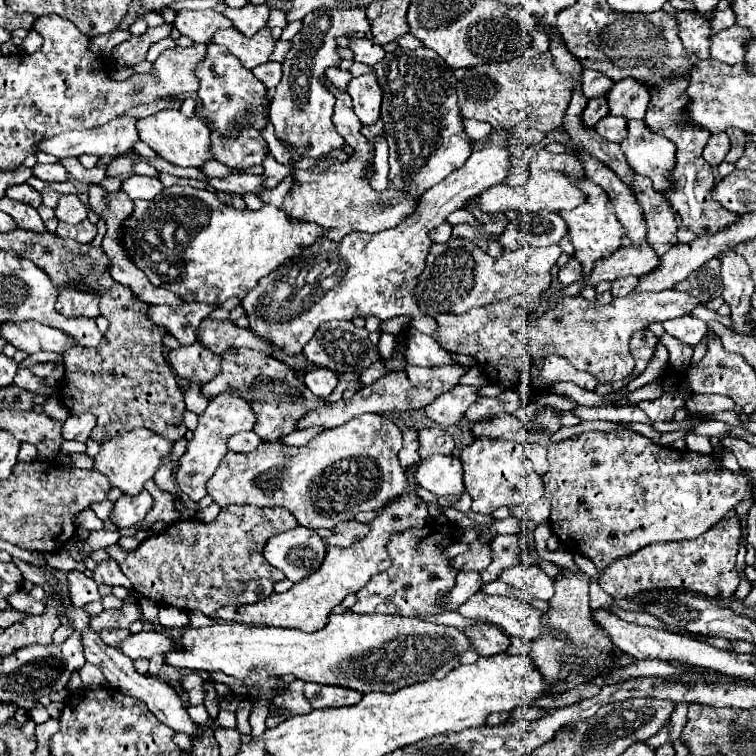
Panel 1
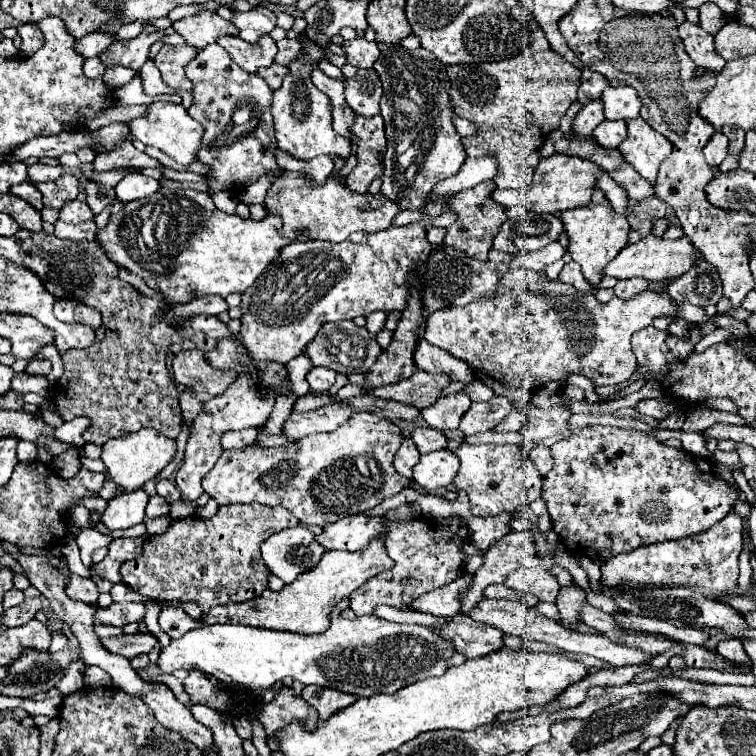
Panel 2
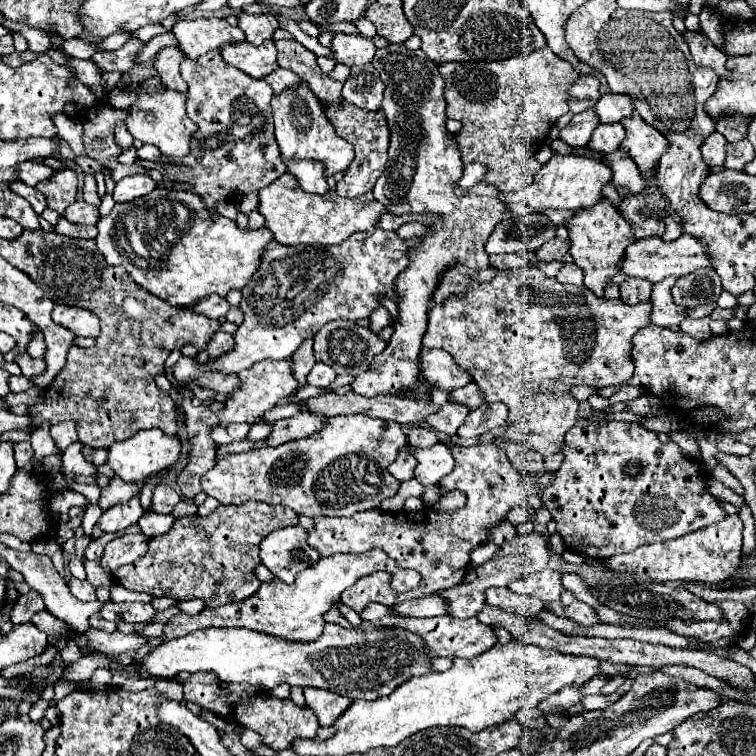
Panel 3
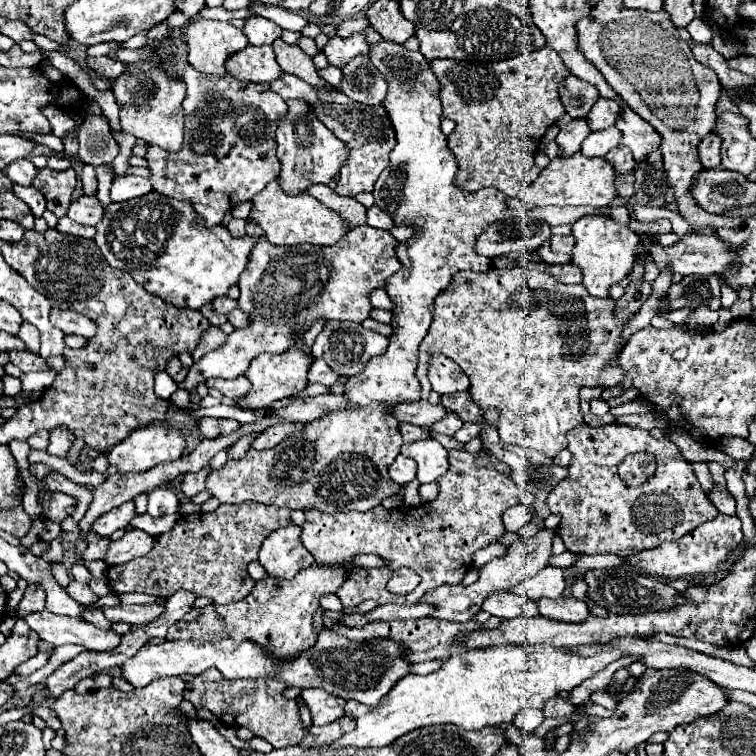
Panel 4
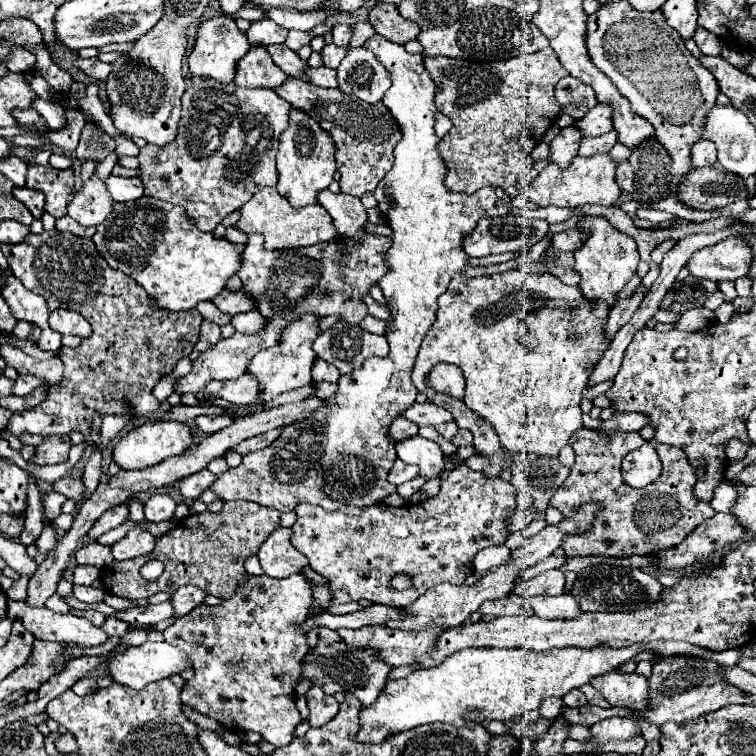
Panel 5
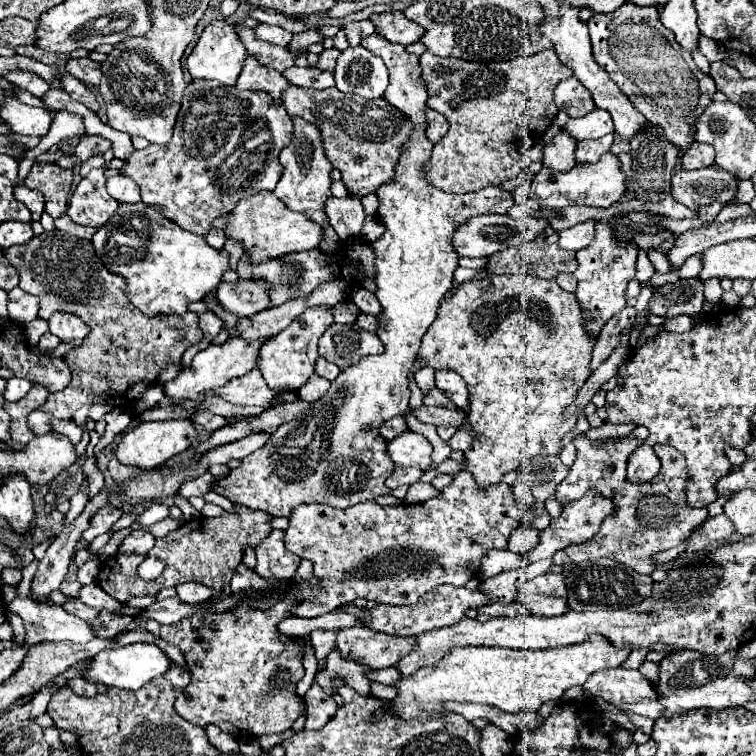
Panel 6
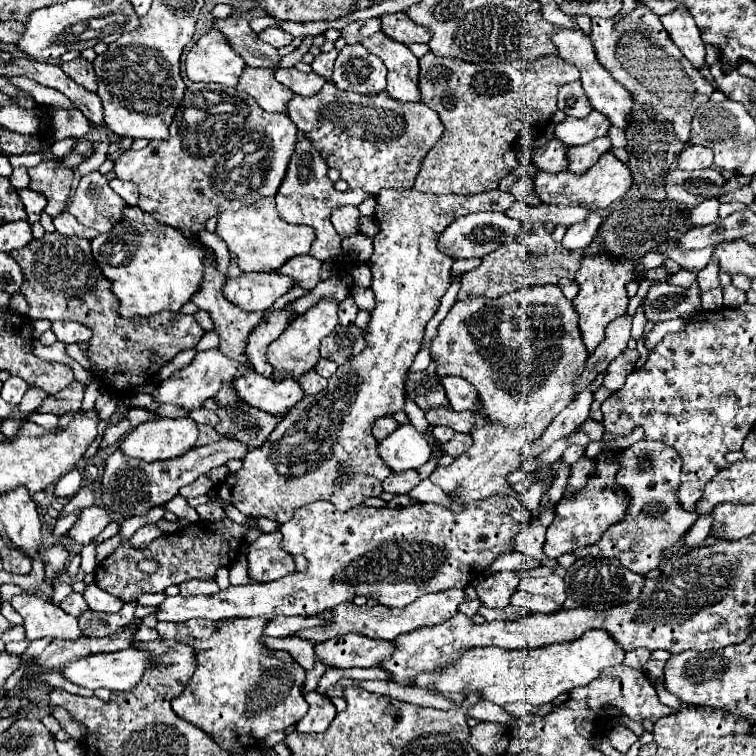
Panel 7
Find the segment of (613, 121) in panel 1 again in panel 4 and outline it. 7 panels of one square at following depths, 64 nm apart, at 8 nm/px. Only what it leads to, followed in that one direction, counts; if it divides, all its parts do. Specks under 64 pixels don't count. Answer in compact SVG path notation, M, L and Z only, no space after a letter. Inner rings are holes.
M610 126L610 130L592 132L582 142L582 154L584 156L606 156L612 148L616 148L620 142L620 130L616 126Z

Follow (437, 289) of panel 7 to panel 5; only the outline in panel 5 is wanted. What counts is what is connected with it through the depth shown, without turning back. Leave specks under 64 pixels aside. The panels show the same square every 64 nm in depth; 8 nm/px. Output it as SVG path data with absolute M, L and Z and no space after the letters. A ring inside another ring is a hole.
M374 34L370 40L366 40L364 48L372 50L374 56L392 74L392 86L384 94L382 102L394 114L404 134L394 150L396 160L392 170L384 176L384 182L380 182L380 186L374 190L378 208L382 210L386 224L392 228L392 246L384 254L384 264L388 266L388 272L378 282L386 306L390 310L390 318L386 320L386 332L384 332L390 344L390 352L386 358L378 358L378 356L366 358L358 370L352 370L350 374L342 374L338 380L336 394L326 398L326 404L322 408L314 410L302 422L298 420L294 424L284 426L280 438L276 438L272 446L246 454L240 466L230 468L222 476L218 476L210 488L226 502L248 500L266 508L276 508L280 512L290 512L302 502L316 504L326 510L340 510L344 506L370 506L396 492L396 486L392 486L386 480L396 460L396 452L394 452L396 440L388 438L388 426L394 418L398 418L406 408L414 404L416 388L410 380L410 374L422 338L432 326L432 322L436 320L436 310L438 310L436 300L440 294L444 294L452 276L468 266L468 256L464 254L464 250L460 250L460 240L464 238L464 234L468 234L468 230L474 230L480 218L506 216L512 210L512 198L502 188L480 188L474 194L454 194L448 192L446 186L442 184L446 166L442 164L442 158L436 154L436 142L440 140L434 134L436 106L432 104L432 98L436 86L428 78L428 72L422 62L422 54L408 54L404 46L392 44L380 34Z

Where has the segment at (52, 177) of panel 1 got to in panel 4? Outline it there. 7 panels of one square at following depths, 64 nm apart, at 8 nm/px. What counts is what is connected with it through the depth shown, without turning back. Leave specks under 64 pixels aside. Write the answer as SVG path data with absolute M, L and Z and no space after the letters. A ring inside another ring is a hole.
M18 158L16 162L10 162L10 164L4 168L4 172L6 172L6 176L8 176L14 184L30 186L30 182L36 178L38 168L36 168L28 158Z

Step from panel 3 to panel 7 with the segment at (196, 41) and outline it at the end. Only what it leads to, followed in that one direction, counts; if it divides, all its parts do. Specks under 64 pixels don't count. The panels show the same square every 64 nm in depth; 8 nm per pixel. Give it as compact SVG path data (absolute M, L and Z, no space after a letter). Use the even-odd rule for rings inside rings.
M216 30L204 34L186 56L186 76L190 82L236 86L244 68L244 60L232 54L230 46L224 46L224 38Z

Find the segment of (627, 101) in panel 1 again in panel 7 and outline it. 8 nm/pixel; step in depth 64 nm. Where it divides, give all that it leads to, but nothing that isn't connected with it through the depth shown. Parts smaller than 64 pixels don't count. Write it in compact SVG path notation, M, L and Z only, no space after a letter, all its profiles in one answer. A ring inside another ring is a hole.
M592 112L586 118L564 118L560 124L554 126L554 136L566 146L580 146L586 142L592 142L598 136L604 136L606 130L610 128L608 118L600 112Z

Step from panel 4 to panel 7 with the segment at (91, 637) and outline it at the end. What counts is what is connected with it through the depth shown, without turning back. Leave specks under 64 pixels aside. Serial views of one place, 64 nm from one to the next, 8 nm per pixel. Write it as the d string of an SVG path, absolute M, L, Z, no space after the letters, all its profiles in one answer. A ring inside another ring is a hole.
M22 592L18 596L12 596L10 604L24 618L24 628L26 628L24 646L42 636L64 638L64 640L74 640L82 636L74 616L66 614L60 606L44 602L44 598L36 594Z

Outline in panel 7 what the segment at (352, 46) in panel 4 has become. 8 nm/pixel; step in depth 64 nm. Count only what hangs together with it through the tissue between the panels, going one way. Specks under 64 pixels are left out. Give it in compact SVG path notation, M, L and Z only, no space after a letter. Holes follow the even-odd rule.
M338 50L322 52L318 58L314 58L312 70L314 70L318 76L322 76L324 80L330 80L330 76L332 76L332 66L334 66L336 56L338 56Z

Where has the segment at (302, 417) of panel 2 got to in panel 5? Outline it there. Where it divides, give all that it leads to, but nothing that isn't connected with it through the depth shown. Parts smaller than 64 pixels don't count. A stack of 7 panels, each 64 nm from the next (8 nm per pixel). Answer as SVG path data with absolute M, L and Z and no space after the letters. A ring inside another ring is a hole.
M276 428L276 430L268 430L268 432L264 432L264 434L256 434L256 436L244 440L244 442L236 444L232 450L234 450L236 454L240 454L240 456L246 456L248 452L262 450L262 448L270 446L278 436L280 436L280 430L278 430L278 428Z

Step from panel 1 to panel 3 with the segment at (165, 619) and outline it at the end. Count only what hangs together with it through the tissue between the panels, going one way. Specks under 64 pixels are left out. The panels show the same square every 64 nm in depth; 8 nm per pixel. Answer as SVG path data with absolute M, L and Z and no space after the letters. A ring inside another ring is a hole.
M370 550L364 554L336 554L332 558L318 560L308 570L302 570L296 576L294 584L284 584L282 580L276 578L274 582L262 582L256 594L252 594L242 602L232 602L216 608L206 606L196 616L180 614L166 624L164 634L166 638L178 638L196 630L218 626L218 628L248 628L288 642L314 642L322 634L322 628L326 624L322 618L324 612L328 612L332 604L340 600L342 590L352 586L352 582L356 582L358 578L378 570L386 570L392 574L391 586L398 592L416 588L421 580L418 572L396 566L396 562L390 556L386 556L382 550Z

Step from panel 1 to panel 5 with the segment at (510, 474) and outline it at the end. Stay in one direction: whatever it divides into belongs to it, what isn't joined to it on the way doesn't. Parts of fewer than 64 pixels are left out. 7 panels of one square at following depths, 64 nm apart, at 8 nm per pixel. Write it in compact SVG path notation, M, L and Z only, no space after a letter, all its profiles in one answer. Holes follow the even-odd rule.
M458 460L458 468L442 474L440 478L442 490L434 498L428 498L420 504L404 504L400 508L386 504L374 504L366 508L348 506L334 512L314 504L300 504L294 508L296 522L292 526L292 544L308 558L311 568L328 580L332 604L358 602L360 598L366 598L374 604L386 604L394 608L408 606L440 582L464 584L464 580L474 572L474 556L488 546L504 544L508 536L508 516L516 510L516 490L510 486L510 482L500 478L488 480L484 474L466 468L464 460ZM396 574L410 576L412 586L408 590L390 588L390 580Z

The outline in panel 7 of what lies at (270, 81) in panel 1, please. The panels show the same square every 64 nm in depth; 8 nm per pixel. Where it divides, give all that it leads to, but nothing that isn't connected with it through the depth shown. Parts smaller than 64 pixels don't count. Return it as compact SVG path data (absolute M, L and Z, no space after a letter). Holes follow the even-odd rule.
M332 82L308 98L294 94L292 102L288 102L288 116L298 132L302 132L320 152L328 168L340 170L340 178L350 188L364 188L374 196L382 188L412 188L422 158L434 148L444 132L438 114L422 102L400 102L390 98L388 92L374 96L344 92Z

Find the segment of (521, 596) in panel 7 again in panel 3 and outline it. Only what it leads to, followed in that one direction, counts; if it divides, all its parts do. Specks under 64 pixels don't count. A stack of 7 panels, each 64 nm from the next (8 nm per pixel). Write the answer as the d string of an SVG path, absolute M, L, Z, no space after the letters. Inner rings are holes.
M556 600L556 602L546 602L544 608L550 610L550 612L554 612L556 616L568 618L568 620L572 620L572 622L576 622L576 624L582 624L582 626L600 624L600 618L596 616L596 612L594 612L588 604L584 604L584 602L580 602L580 600L574 600L570 606L564 606L560 600Z

